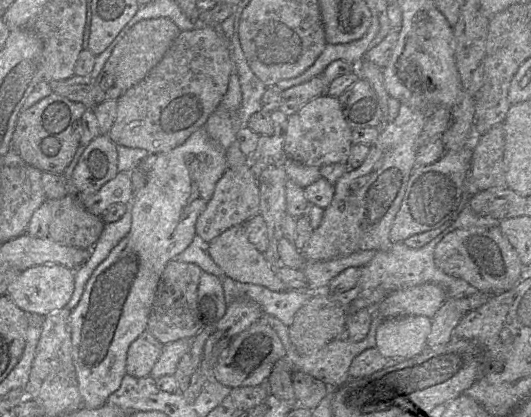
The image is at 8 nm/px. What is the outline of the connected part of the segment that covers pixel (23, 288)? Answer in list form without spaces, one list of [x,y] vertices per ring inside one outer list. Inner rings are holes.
[[[44,264],[24,270],[12,281],[6,295],[25,313],[36,313],[44,317],[66,308],[74,290],[74,272],[62,265]]]

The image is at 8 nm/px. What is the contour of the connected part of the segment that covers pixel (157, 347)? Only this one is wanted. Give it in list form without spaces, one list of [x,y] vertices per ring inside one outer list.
[[[146,333],[129,346],[126,358],[126,377],[146,379],[159,359],[162,346]]]

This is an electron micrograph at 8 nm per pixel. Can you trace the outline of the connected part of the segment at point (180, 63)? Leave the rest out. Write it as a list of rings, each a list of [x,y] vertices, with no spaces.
[[[199,25],[194,30],[180,31],[163,58],[139,83],[117,99],[116,117],[107,136],[116,144],[142,148],[149,153],[168,152],[183,144],[205,125],[225,96],[233,69],[229,40],[214,26]]]

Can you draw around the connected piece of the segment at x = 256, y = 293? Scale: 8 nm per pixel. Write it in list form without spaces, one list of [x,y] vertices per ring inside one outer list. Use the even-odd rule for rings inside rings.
[[[221,278],[223,291],[228,303],[238,298],[248,298],[258,303],[266,317],[274,317],[290,326],[295,314],[316,293],[310,289],[273,291],[267,287],[259,287],[234,281],[231,278]]]

